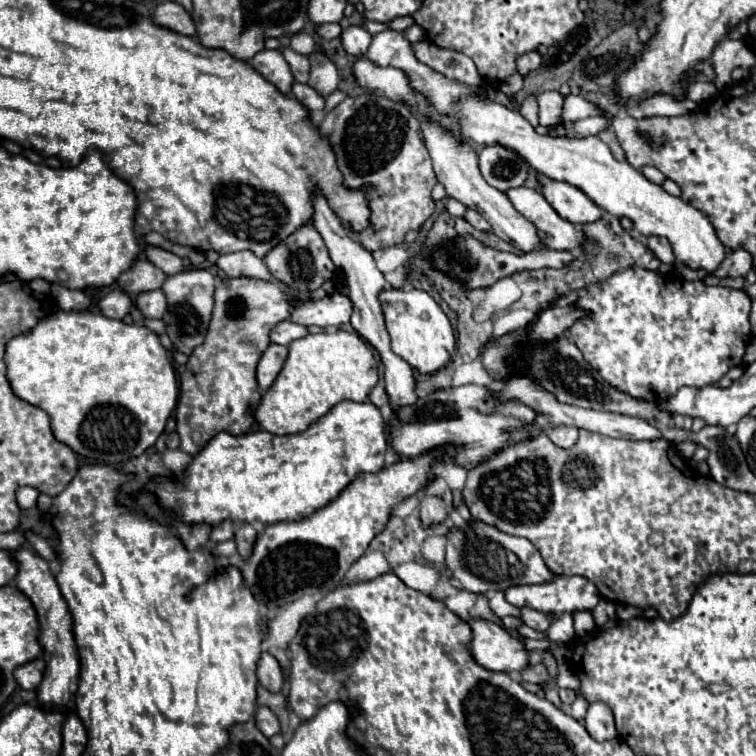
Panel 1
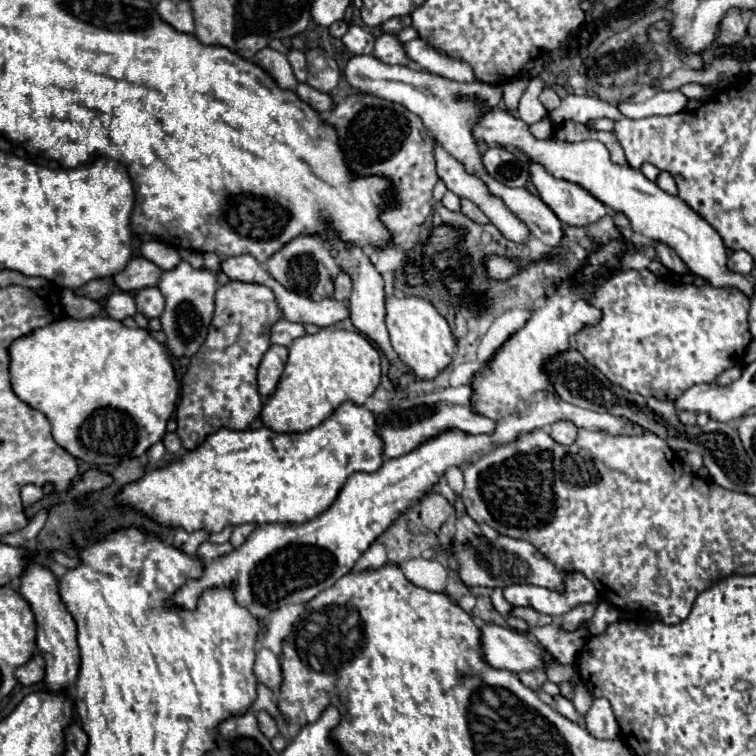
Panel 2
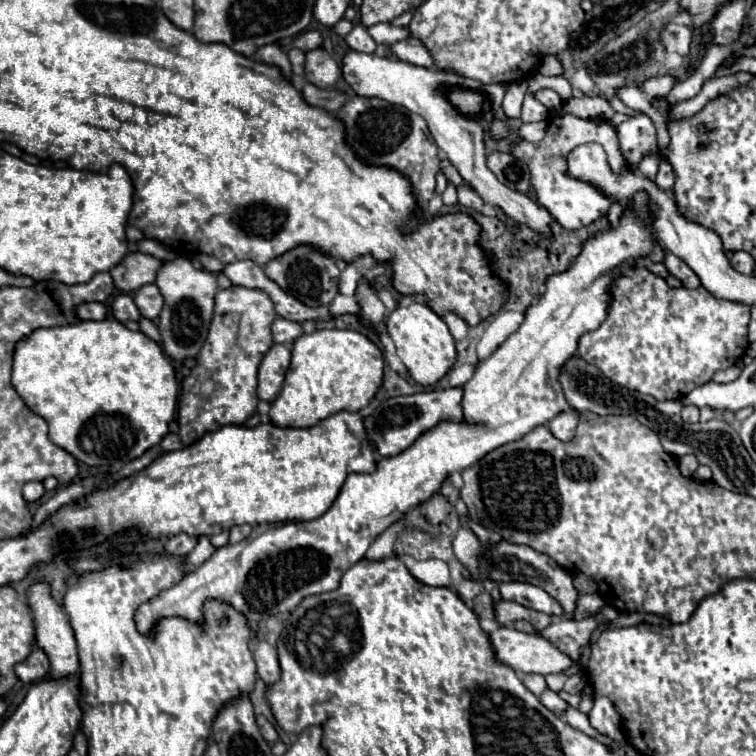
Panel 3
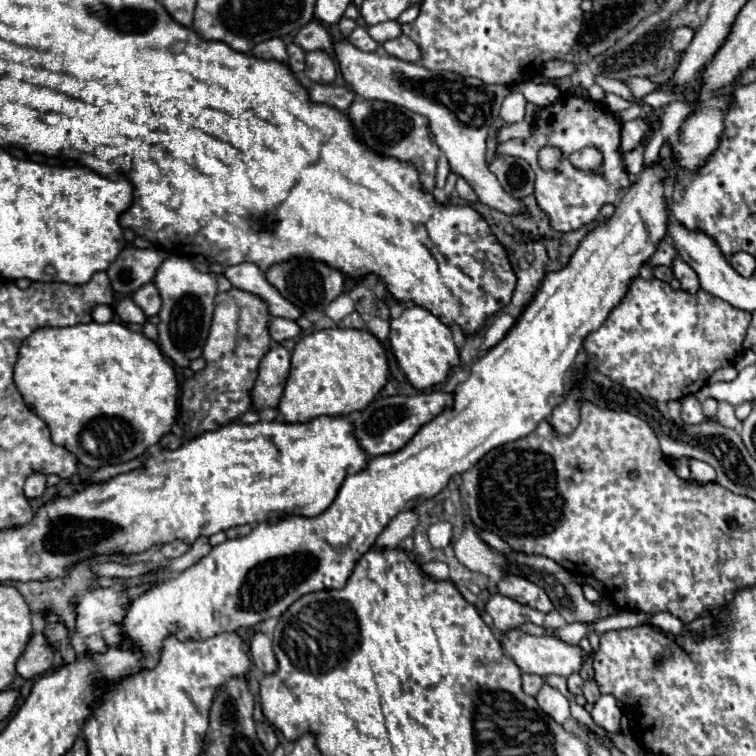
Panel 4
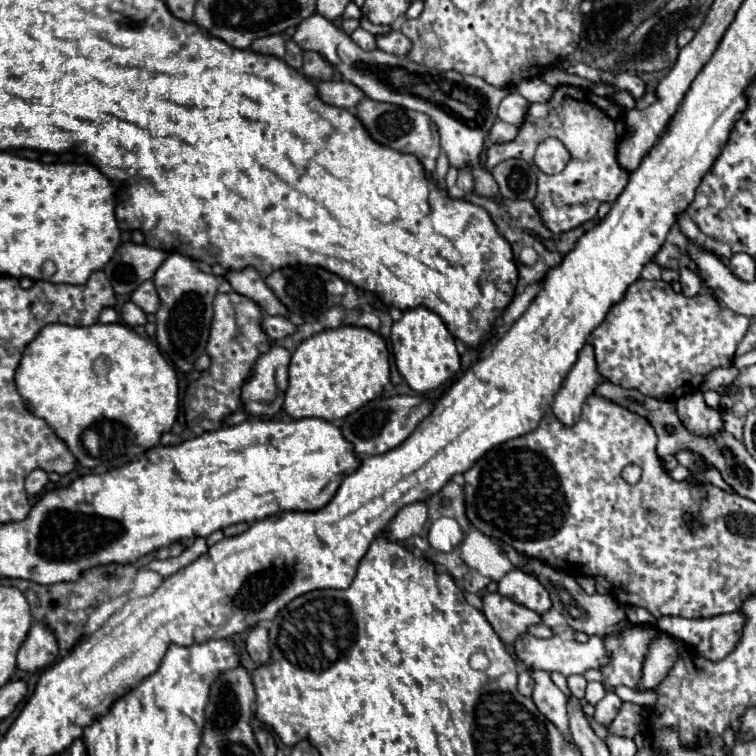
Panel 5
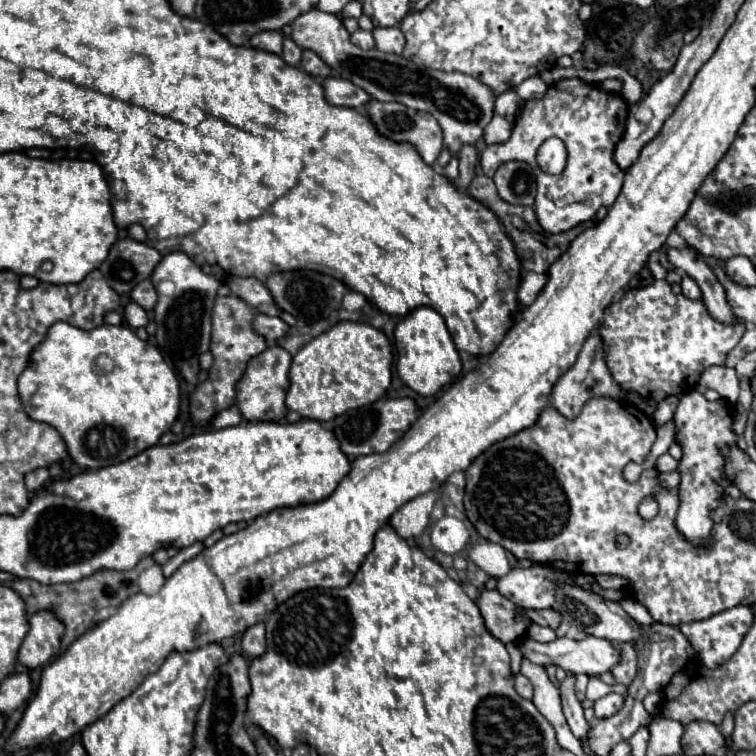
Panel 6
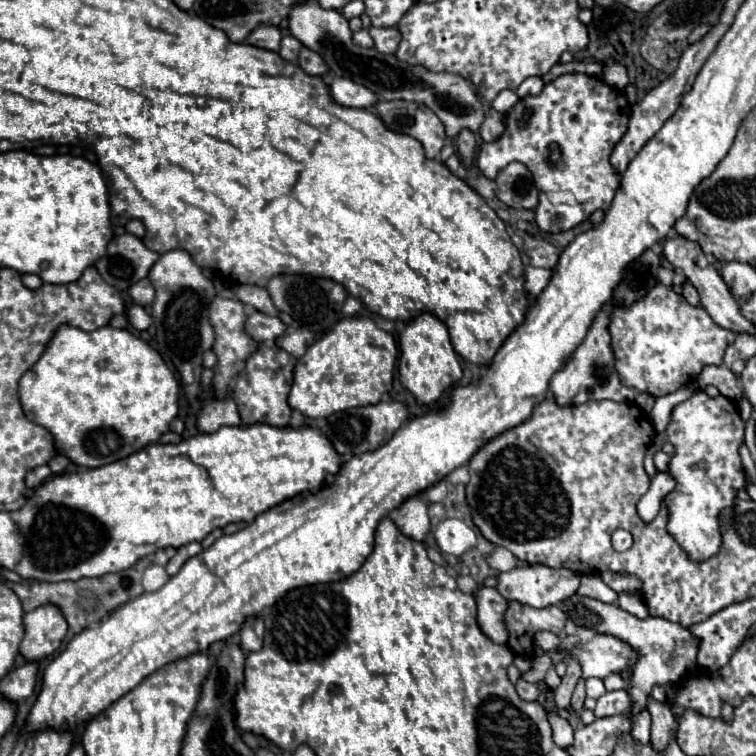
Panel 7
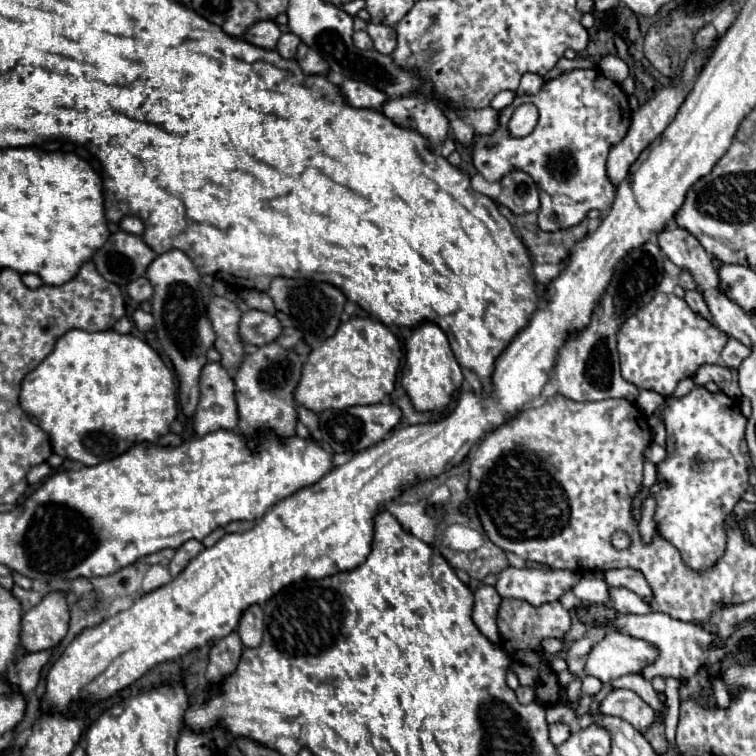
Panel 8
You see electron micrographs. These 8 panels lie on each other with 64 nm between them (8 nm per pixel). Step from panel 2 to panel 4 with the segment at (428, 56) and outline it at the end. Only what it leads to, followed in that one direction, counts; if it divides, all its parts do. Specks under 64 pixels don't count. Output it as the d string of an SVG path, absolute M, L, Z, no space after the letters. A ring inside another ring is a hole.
M400 36L400 38L394 38L394 40L388 40L382 44L388 54L396 56L396 58L404 58L406 62L420 62L422 54L420 54L420 48L408 38L408 36Z

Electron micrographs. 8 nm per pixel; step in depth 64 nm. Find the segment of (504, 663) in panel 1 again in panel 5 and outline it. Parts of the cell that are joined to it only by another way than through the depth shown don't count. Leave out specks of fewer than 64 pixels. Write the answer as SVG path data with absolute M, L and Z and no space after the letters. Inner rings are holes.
M520 634L514 642L514 654L524 664L526 670L560 672L564 676L584 674L588 668L600 668L602 664L606 664L610 660L600 636L590 636L590 640L586 644L580 644L576 640L562 640L560 636L552 636L552 638L542 640L542 638L536 638L530 634Z

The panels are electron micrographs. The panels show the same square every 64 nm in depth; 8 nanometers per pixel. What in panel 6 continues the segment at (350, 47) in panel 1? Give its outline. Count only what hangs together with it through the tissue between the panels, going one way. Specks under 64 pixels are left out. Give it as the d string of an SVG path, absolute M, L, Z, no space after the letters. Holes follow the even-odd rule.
M356 30L354 34L352 34L352 42L356 44L356 46L360 46L360 48L364 48L364 50L370 50L370 48L374 48L374 38L372 38L372 34L370 32L366 32L366 30Z

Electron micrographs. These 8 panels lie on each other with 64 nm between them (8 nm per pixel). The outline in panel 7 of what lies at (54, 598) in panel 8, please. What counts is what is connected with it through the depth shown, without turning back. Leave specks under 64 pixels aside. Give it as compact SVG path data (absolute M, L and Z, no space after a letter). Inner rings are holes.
M46 604L24 616L24 628L26 634L20 644L20 654L26 662L40 662L60 648L68 624L56 606Z

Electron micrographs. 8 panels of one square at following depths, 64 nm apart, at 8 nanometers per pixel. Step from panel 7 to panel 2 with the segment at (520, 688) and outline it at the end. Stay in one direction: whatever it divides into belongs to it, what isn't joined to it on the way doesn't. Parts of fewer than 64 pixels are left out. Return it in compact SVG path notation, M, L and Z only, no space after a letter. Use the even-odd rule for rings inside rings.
M530 670L530 672L520 672L518 674L520 682L532 690L538 690L546 682L546 672L544 670Z

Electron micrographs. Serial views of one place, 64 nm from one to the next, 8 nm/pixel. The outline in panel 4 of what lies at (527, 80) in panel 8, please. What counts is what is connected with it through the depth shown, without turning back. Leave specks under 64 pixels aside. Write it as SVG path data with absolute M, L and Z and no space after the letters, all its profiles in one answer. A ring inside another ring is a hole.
M524 82L518 86L518 90L526 96L528 102L538 104L540 108L544 106L552 106L552 102L556 102L560 98L560 90L556 86L548 86L548 84L534 84L534 82Z

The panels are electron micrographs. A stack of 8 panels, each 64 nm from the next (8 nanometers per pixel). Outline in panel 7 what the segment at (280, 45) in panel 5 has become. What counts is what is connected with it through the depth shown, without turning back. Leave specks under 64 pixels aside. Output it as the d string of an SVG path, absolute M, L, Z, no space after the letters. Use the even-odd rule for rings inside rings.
M258 26L248 38L246 42L252 44L252 46L258 46L258 48L264 48L264 50L272 50L272 52L278 52L280 48L280 30L274 28L274 26Z

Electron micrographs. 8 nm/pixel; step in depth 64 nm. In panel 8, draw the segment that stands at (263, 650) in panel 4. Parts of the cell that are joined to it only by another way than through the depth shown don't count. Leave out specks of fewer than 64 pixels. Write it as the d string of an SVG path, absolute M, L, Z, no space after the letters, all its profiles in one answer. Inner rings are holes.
M250 606L242 618L240 618L240 626L238 626L238 634L240 640L246 648L256 648L262 642L262 608L260 606Z

